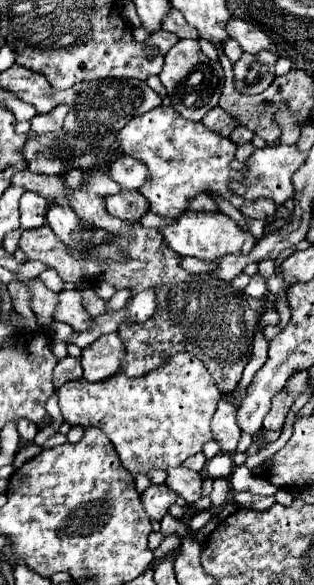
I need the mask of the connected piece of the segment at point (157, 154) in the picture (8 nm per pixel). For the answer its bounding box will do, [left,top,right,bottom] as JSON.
[117,106,277,218]

